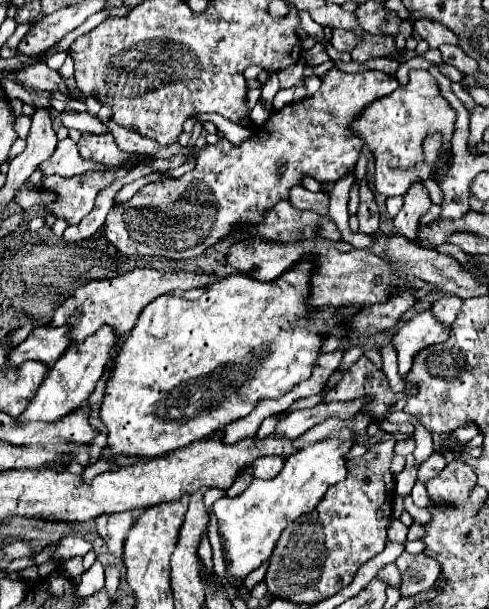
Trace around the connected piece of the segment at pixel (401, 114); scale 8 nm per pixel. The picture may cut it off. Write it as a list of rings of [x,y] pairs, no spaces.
[[[421,69],[409,71],[409,83],[395,89],[391,95],[375,99],[371,105],[351,123],[353,135],[361,137],[375,157],[375,189],[377,193],[391,197],[403,195],[409,185],[417,179],[427,179],[437,167],[425,165],[421,143],[427,133],[441,131],[445,135],[445,149],[451,155],[451,133],[455,125],[455,113],[449,103],[441,97],[435,79]]]

